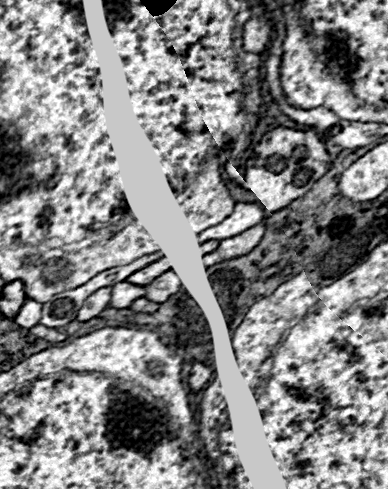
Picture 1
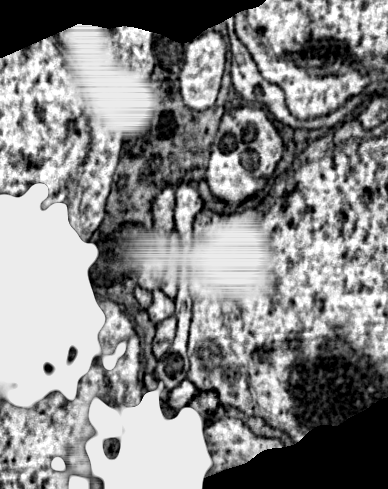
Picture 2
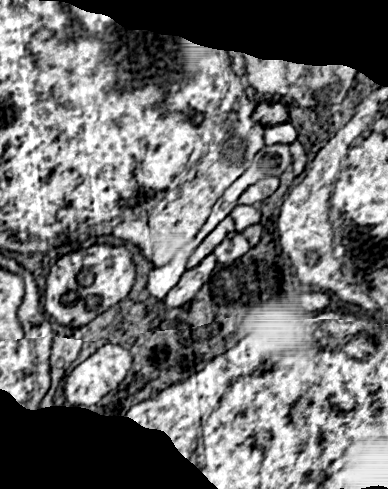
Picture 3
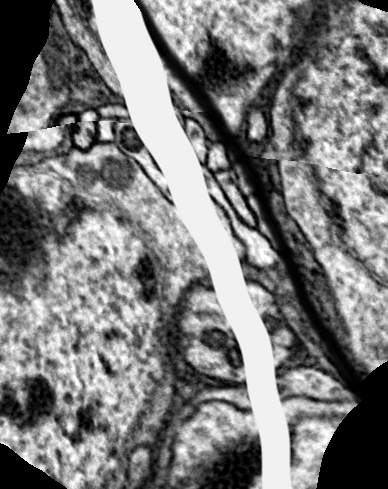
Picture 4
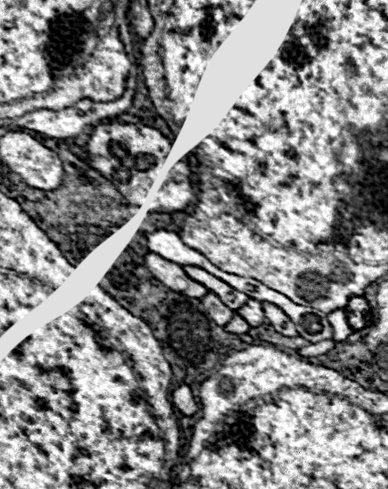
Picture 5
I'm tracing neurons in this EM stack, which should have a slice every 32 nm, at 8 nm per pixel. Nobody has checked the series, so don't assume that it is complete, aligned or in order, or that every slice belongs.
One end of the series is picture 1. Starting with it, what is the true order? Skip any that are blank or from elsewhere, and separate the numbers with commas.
1, 2, 3, 4, 5

